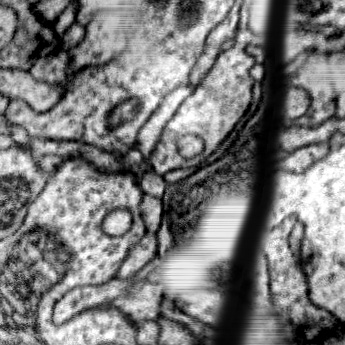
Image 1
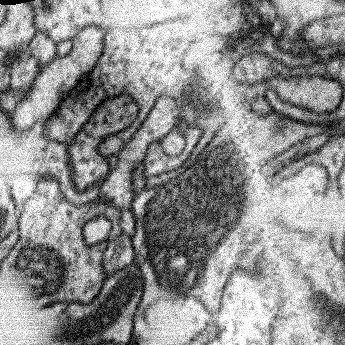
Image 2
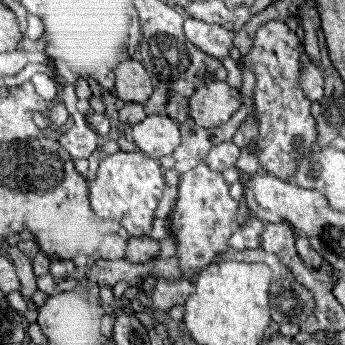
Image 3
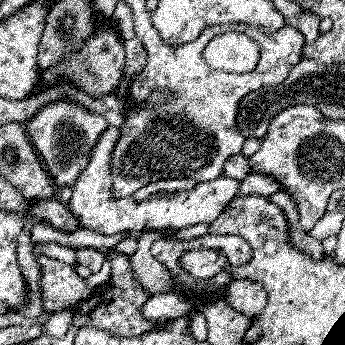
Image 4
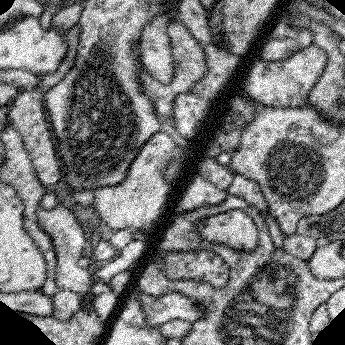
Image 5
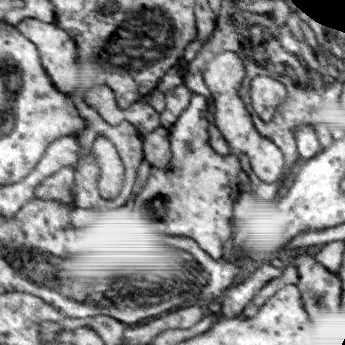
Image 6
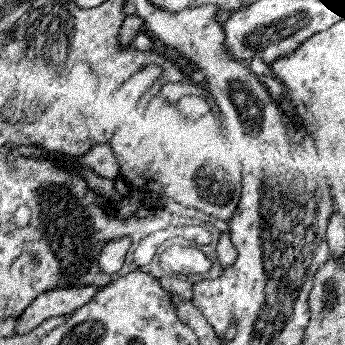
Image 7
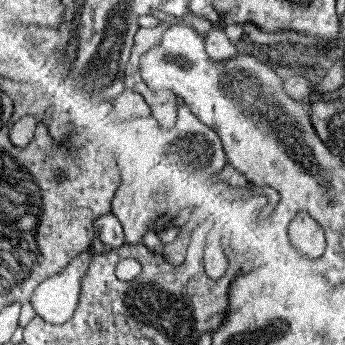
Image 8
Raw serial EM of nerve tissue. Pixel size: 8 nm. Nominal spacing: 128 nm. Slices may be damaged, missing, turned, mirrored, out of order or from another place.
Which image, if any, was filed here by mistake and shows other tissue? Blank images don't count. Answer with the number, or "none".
3

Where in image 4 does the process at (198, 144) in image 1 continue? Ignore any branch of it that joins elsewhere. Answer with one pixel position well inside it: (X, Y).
(91, 201)

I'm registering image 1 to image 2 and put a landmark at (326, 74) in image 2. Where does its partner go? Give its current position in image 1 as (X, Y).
(299, 83)

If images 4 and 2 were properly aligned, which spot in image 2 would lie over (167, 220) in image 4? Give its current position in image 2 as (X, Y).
(157, 139)

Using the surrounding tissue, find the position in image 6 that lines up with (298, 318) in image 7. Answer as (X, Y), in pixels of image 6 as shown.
(30, 287)

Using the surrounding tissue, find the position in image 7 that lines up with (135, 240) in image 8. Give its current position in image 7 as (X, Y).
(109, 182)

